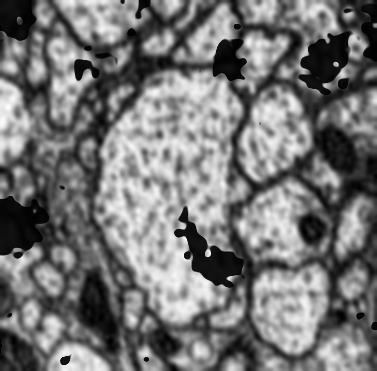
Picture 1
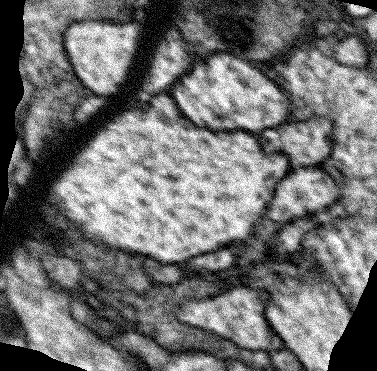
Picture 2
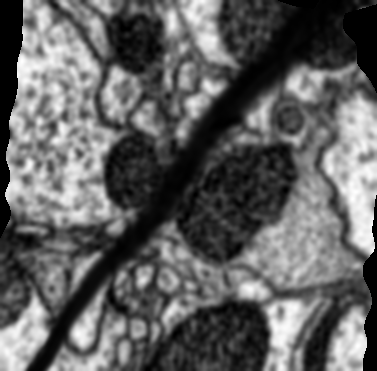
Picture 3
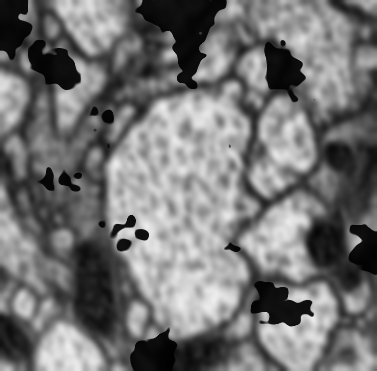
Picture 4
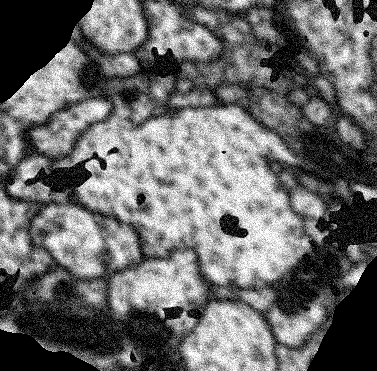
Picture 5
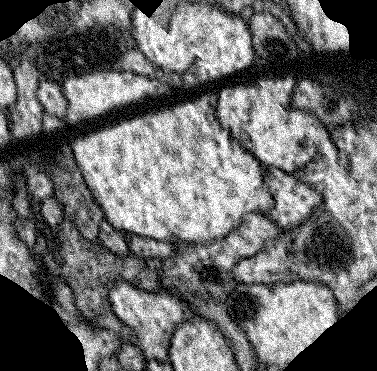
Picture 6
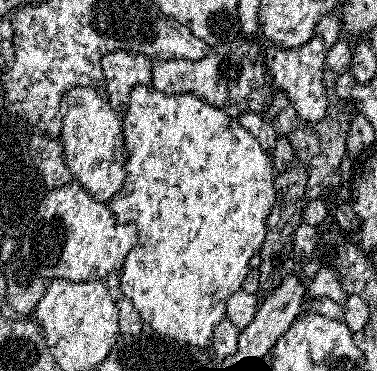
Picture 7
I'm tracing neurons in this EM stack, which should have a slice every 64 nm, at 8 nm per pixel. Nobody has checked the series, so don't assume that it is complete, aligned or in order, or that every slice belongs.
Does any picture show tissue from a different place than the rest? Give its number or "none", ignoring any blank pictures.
3

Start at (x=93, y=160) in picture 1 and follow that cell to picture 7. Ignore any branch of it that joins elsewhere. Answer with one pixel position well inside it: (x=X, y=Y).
(x=283, y=156)

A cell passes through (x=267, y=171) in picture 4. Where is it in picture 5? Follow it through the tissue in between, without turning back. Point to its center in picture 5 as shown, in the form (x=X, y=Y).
(x=90, y=246)

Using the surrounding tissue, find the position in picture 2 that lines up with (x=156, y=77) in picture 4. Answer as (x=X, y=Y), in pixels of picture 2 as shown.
(x=266, y=242)

